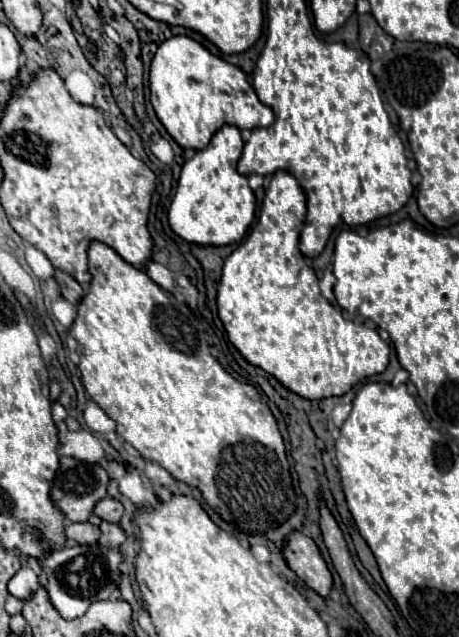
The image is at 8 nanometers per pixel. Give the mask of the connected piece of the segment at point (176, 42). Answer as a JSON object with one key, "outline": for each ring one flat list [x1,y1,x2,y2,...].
{"outline":[[174,35,158,47,150,67,150,101,158,119,182,149,198,151,206,147,214,131,218,131,218,127,226,123,236,125,240,129,270,127,274,123,272,109,258,99,254,87,248,83,246,73,240,67,224,61,222,57,212,55,204,45,186,35]]}

